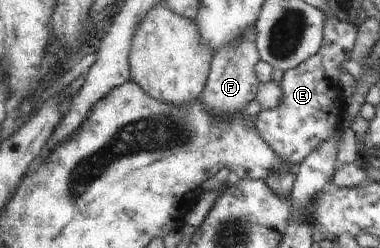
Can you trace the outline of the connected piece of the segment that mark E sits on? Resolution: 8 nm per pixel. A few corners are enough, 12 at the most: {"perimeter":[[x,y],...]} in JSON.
{"perimeter":[[326,16],[319,52],[283,74],[261,140],[301,165],[335,134],[356,26]]}

